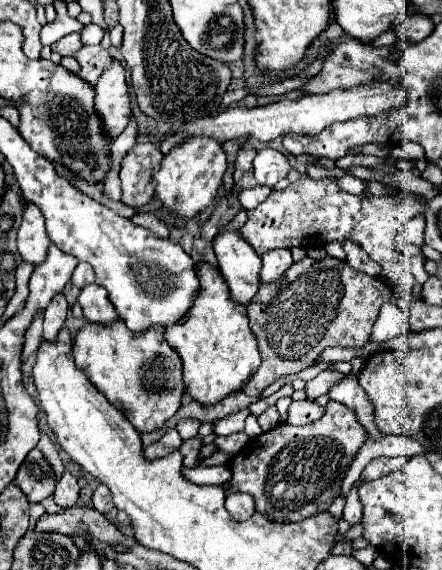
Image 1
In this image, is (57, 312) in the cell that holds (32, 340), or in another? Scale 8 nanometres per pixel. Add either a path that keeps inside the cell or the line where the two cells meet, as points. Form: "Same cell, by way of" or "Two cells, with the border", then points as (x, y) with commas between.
Two cells, with the border (43, 314), (44, 330), (42, 335), (44, 339)

